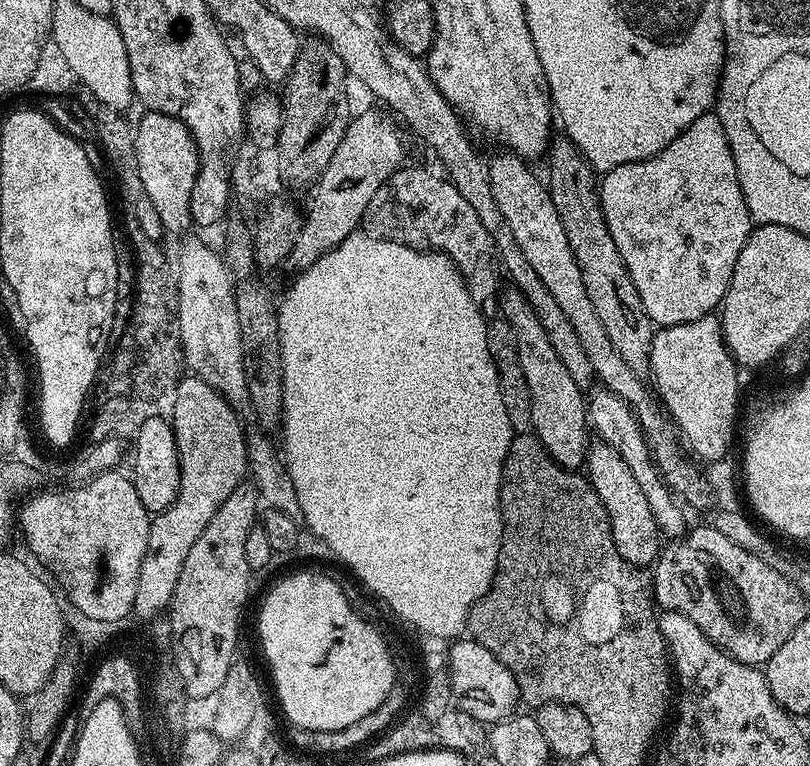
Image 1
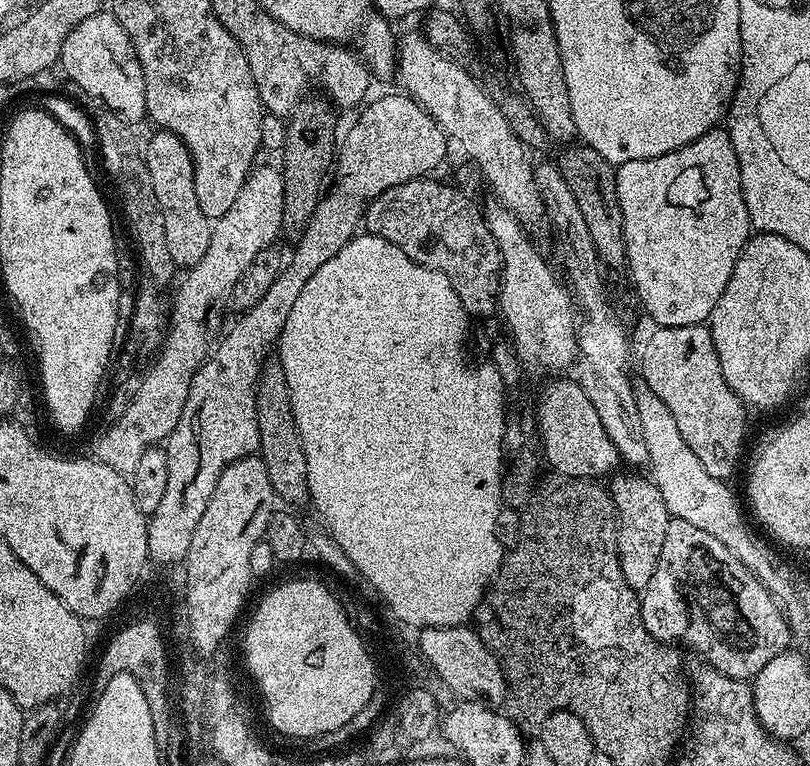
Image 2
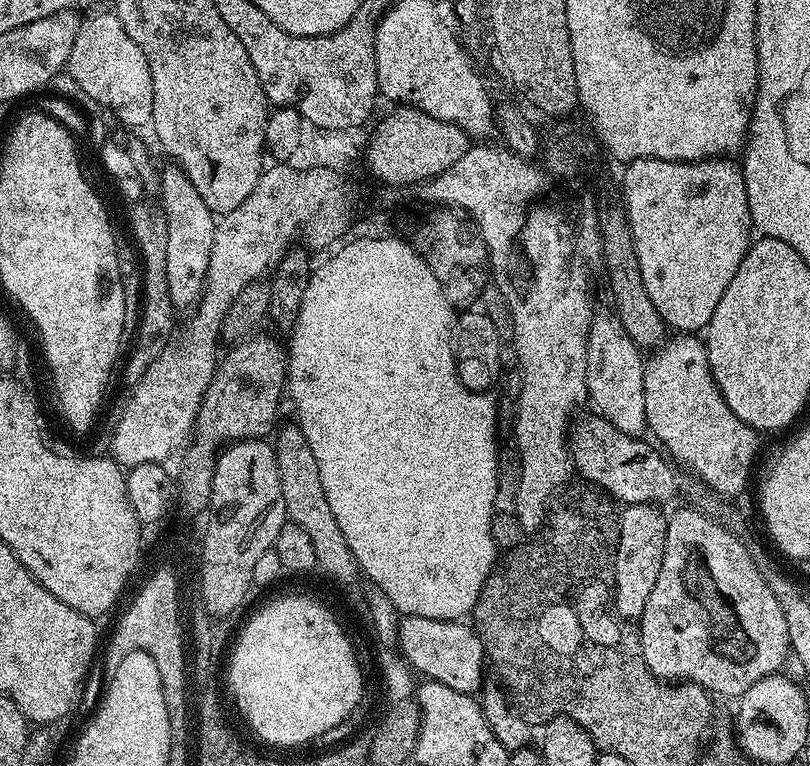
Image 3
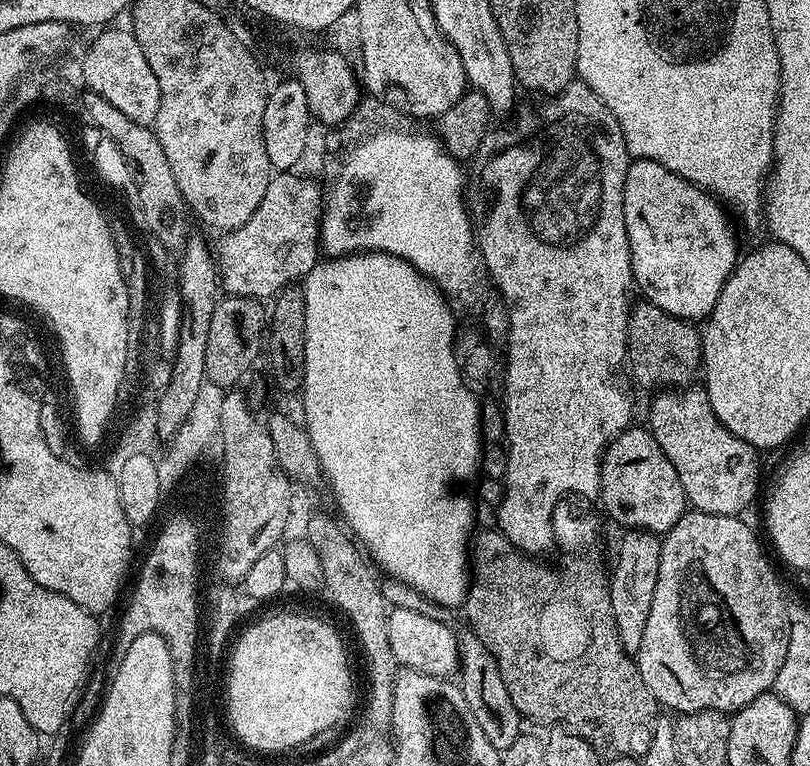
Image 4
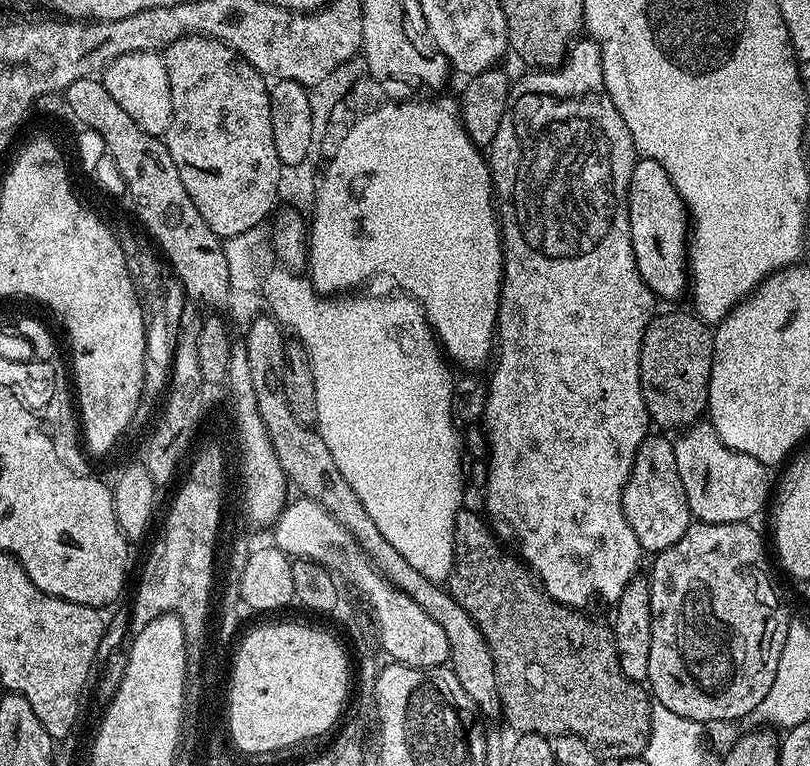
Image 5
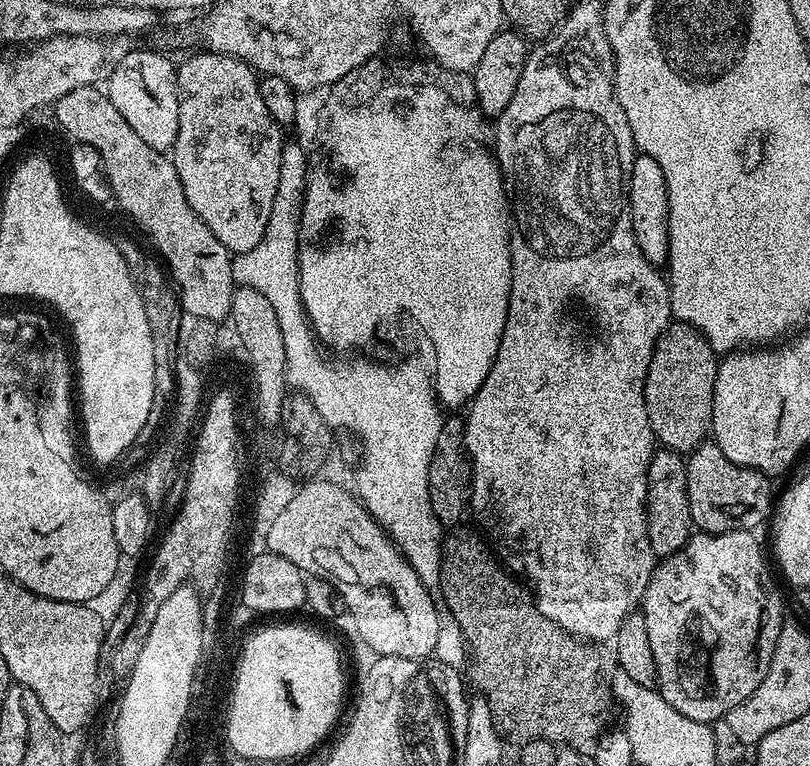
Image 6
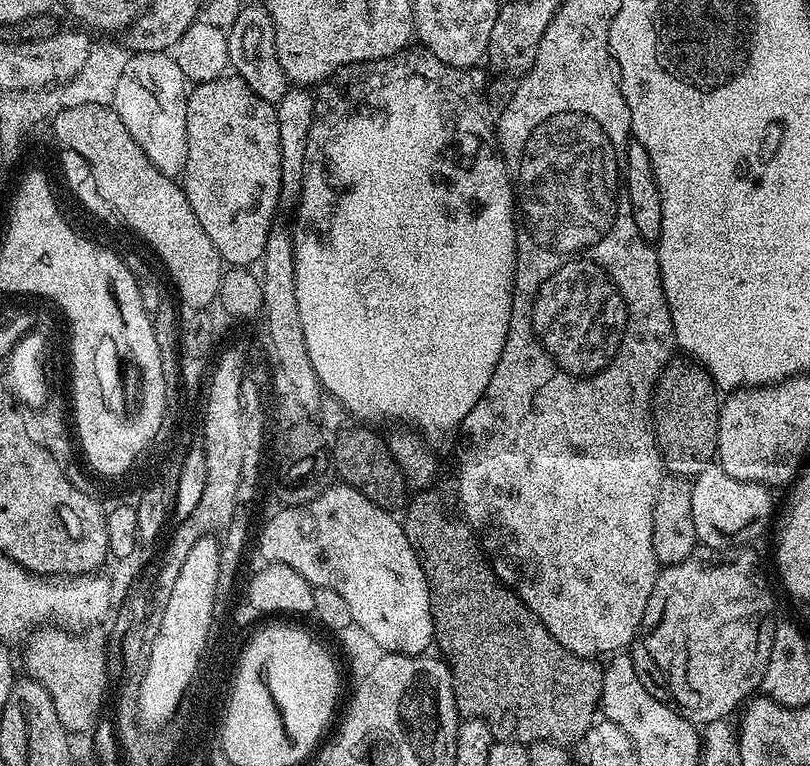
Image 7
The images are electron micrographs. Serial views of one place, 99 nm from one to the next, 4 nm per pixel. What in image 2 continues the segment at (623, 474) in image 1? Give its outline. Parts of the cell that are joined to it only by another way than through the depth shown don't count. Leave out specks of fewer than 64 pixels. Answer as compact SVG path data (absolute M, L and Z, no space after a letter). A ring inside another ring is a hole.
M613 475L610 480L610 491L618 521L618 558L622 566L622 578L626 578L632 589L643 590L650 586L650 578L654 578L658 554L662 554L662 542L666 542L666 526L670 515L658 486L653 484L647 475L620 475Z

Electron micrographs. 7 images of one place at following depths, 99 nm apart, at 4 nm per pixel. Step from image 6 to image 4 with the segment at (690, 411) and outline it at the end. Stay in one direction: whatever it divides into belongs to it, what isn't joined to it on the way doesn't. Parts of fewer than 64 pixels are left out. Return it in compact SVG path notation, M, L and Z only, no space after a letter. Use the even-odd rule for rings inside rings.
M645 300L638 301L639 303L636 305L636 303L631 307L631 310L629 311L628 315L628 326L627 326L627 336L628 336L628 342L627 342L627 348L628 348L628 368L635 378L635 380L644 388L656 388L652 390L660 390L663 388L683 388L687 387L693 380L691 380L695 374L697 377L697 374L701 371L702 368L702 336L701 333L697 330L697 327L690 323L687 320L680 319L674 317L672 314L667 314L666 311L662 310L660 307L654 307L653 304L649 303Z

